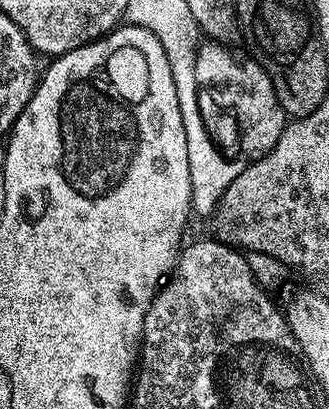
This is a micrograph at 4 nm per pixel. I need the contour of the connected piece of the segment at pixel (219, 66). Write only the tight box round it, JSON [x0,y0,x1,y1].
[194,40,286,159]

